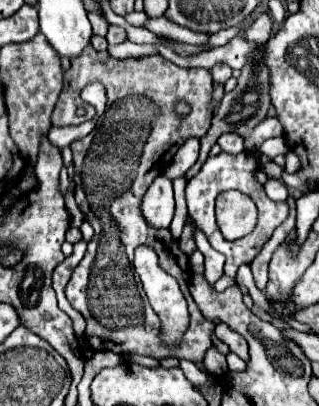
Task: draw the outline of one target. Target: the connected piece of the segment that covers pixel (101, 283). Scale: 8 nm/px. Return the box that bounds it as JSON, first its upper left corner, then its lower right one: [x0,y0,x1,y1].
[51,46,215,362]

